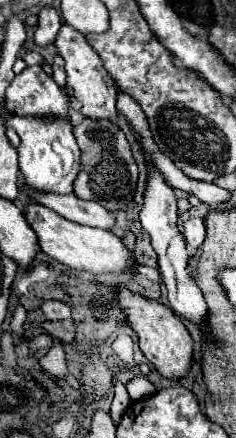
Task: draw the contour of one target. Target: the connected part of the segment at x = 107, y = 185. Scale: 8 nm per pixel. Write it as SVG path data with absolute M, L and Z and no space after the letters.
M83 118L81 124L73 126L73 134L81 148L81 168L73 182L73 194L81 200L99 202L107 210L129 206L137 188L139 170L123 130L111 120Z

